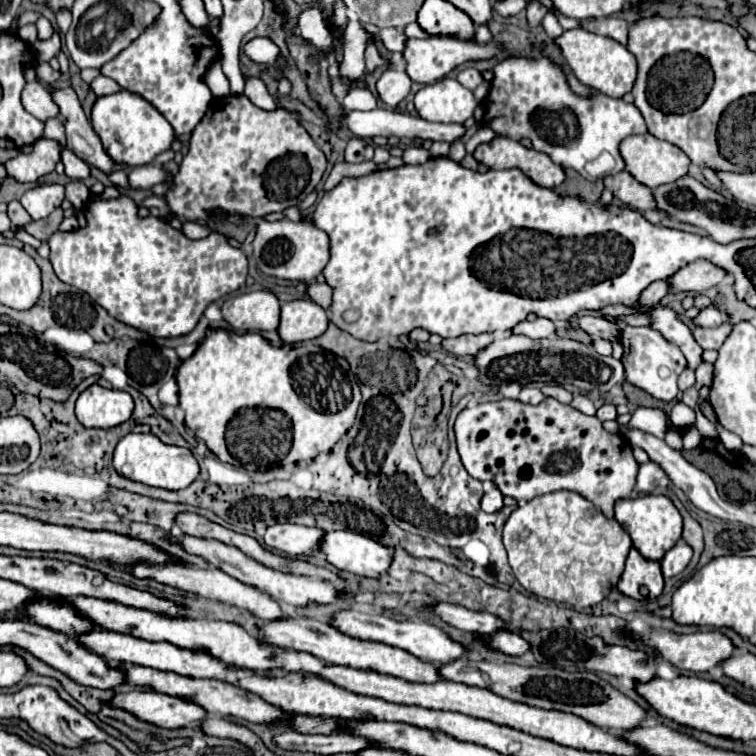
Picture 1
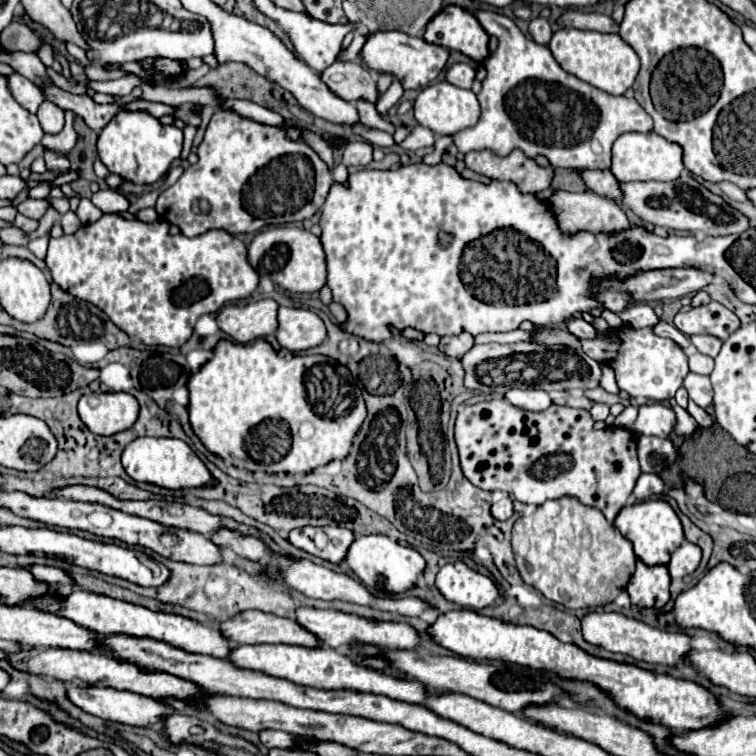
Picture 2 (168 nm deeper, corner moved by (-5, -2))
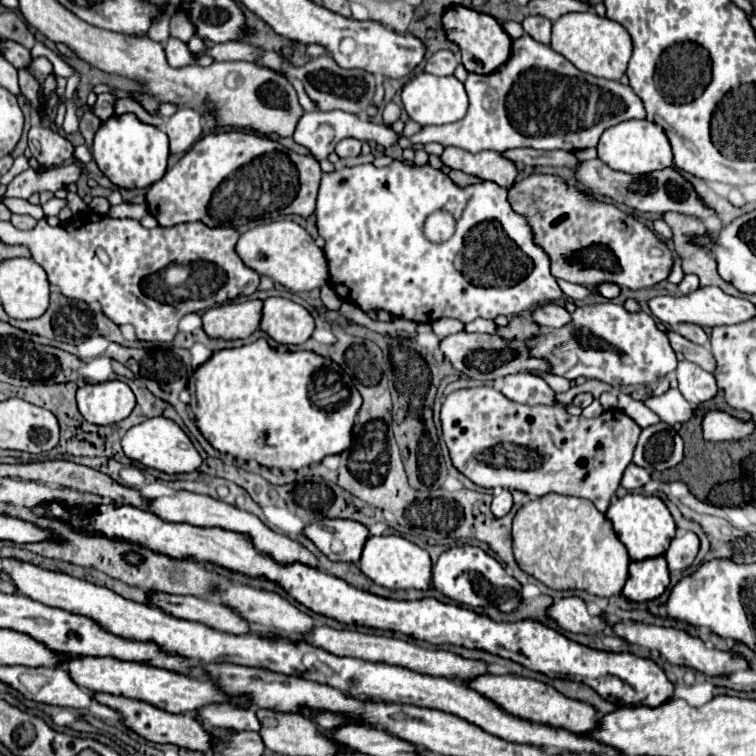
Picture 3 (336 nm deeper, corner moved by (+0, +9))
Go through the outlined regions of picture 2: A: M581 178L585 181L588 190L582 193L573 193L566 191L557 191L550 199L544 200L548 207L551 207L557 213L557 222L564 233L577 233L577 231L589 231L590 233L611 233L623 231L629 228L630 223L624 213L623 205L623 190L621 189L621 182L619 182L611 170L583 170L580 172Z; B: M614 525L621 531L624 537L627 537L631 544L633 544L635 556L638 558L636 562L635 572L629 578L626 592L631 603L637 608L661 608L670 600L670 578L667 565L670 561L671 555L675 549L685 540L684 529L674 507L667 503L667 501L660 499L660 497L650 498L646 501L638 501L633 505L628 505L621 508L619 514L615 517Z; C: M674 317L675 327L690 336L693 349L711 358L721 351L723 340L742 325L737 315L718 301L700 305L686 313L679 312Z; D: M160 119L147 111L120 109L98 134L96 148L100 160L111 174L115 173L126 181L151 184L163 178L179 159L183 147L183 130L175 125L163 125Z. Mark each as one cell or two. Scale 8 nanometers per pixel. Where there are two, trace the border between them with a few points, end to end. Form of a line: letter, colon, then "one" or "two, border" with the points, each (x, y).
A: two, border (588, 190), (590, 189), (620, 203)
B: two, border (638, 560), (642, 560), (649, 565), (664, 564), (666, 566)
C: two, border (690, 336), (695, 333), (706, 333), (722, 340)
D: one

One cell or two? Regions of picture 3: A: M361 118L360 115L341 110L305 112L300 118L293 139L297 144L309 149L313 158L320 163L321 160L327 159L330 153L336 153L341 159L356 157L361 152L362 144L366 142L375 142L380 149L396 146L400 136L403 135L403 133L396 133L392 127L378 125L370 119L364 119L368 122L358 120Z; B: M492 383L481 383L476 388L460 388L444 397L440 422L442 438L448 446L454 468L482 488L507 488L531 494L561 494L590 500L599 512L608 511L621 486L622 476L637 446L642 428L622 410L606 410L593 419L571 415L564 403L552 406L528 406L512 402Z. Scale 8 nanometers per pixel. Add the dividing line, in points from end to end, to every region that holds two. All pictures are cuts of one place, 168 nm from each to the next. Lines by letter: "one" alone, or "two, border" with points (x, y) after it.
A: two, border (363, 142), (355, 137), (344, 137), (334, 147), (334, 152)
B: one

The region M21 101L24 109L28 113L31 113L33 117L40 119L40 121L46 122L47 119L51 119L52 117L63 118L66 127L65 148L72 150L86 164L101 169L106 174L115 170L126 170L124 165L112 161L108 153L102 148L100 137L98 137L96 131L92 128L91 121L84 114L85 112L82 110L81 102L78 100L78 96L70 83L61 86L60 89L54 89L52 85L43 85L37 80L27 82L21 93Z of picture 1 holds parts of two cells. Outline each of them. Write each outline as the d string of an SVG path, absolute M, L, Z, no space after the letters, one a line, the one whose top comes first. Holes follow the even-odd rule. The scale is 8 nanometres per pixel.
M37 80L25 83L21 93L21 101L24 109L33 117L46 122L52 117L60 117L60 113L52 94L47 91L46 86Z
M50 84L45 86L47 91L52 94L60 117L65 123L65 148L72 150L86 164L101 169L106 174L115 170L126 170L124 165L112 161L108 153L102 148L100 137L92 128L91 121L84 114L81 102L71 84L63 85L60 89L54 89Z

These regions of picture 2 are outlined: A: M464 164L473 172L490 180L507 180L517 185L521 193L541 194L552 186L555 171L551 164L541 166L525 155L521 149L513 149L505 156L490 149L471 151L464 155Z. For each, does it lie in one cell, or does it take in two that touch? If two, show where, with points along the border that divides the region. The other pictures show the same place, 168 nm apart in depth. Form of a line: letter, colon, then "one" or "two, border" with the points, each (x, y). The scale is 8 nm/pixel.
A: one

